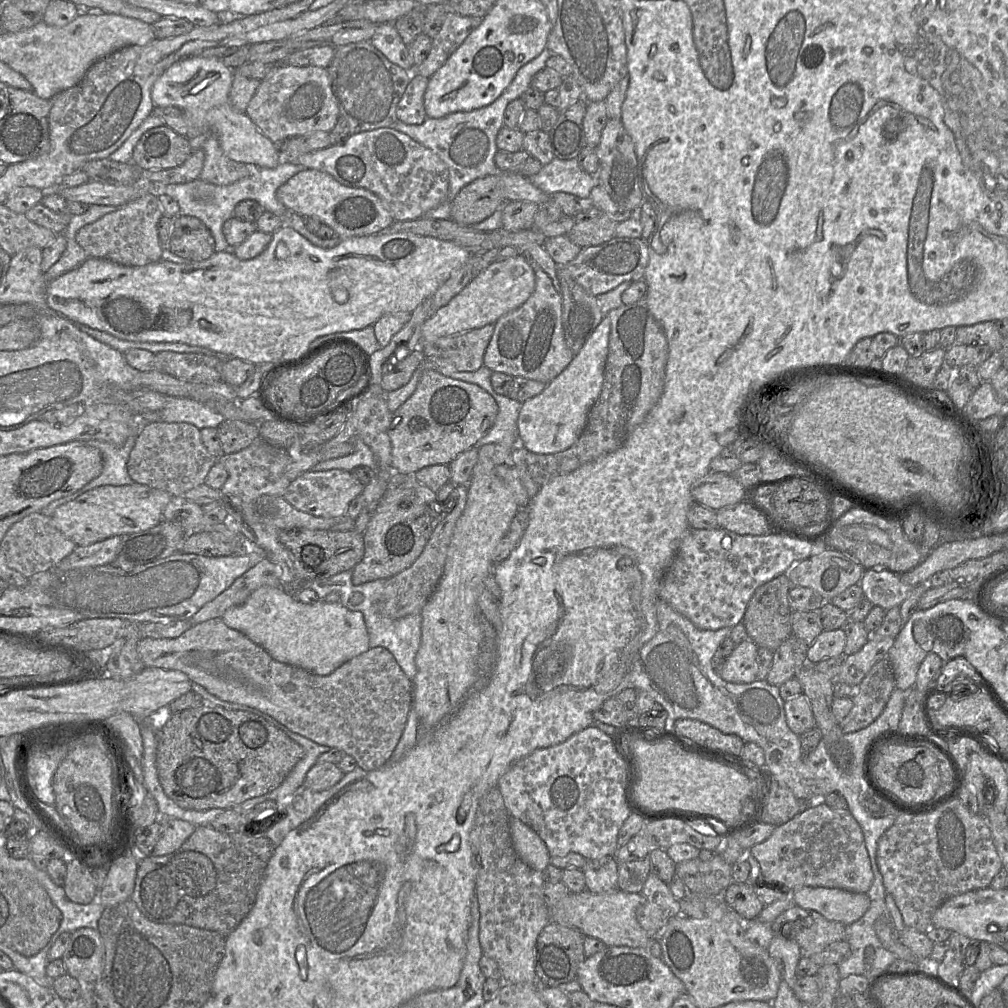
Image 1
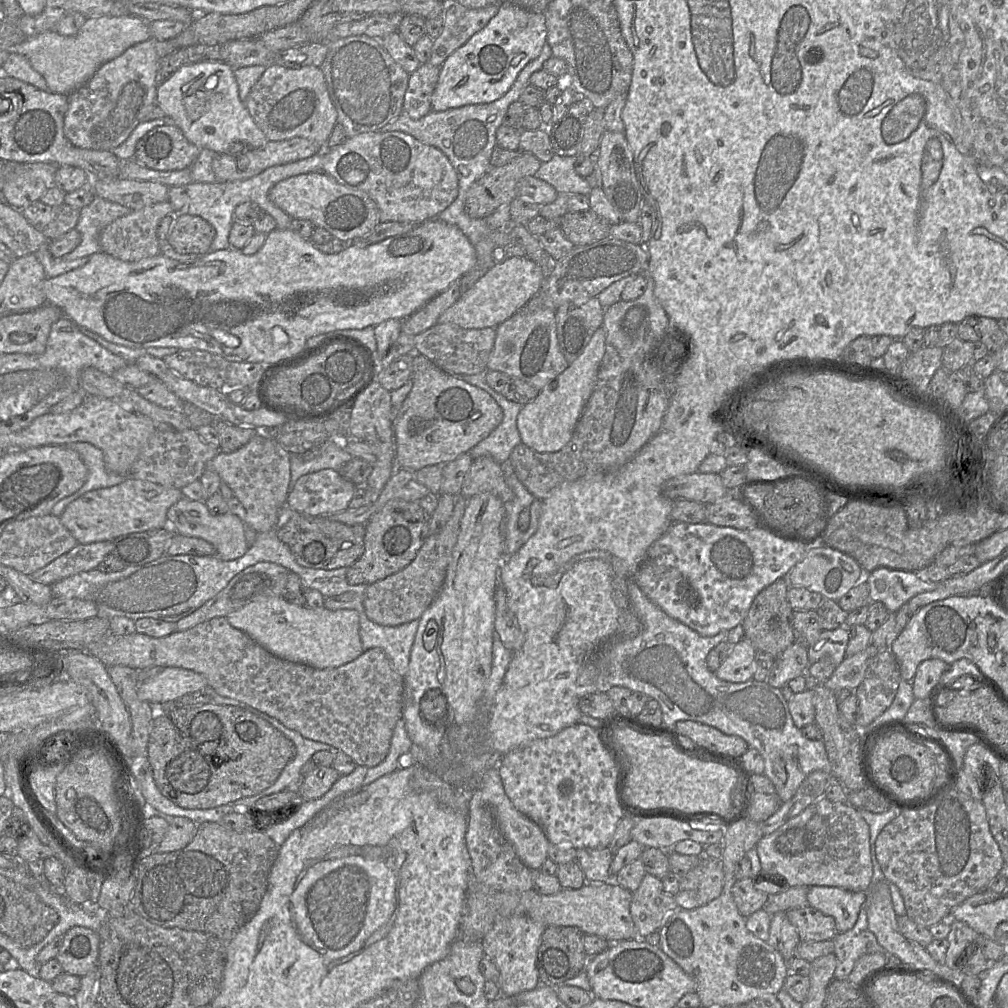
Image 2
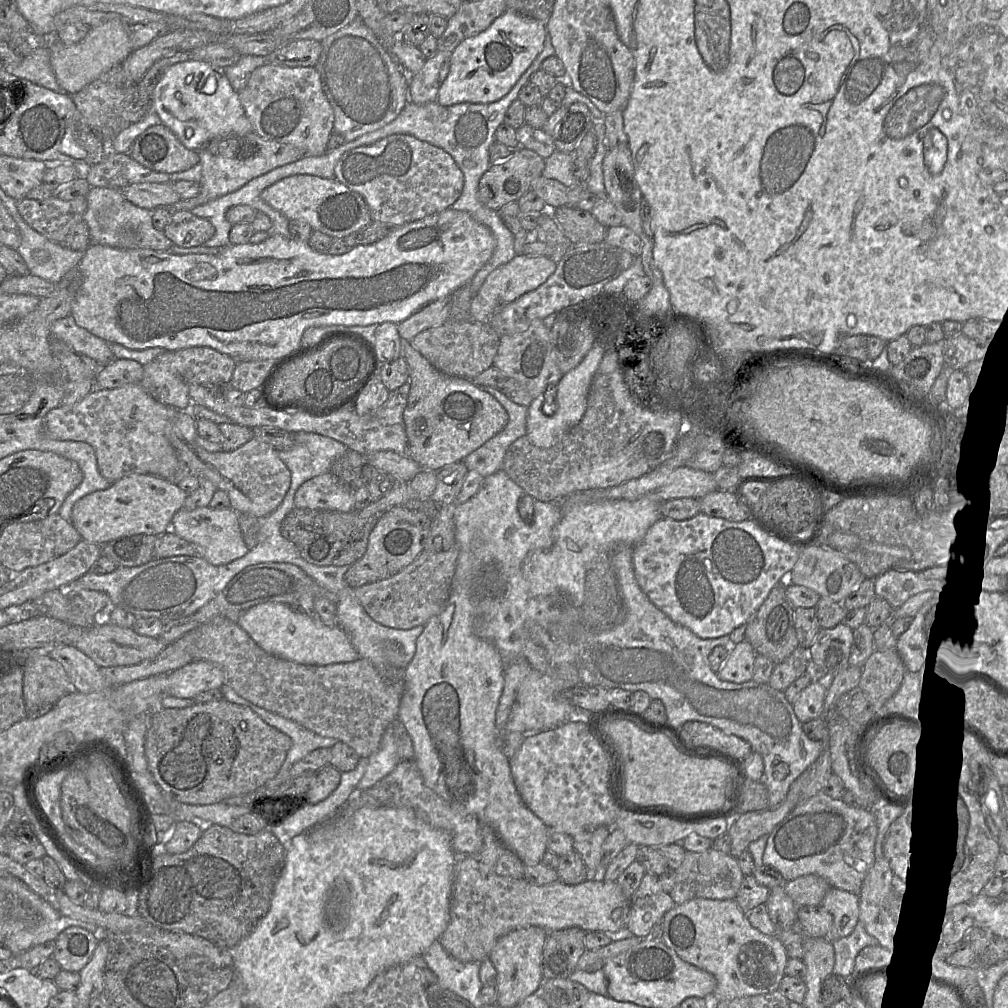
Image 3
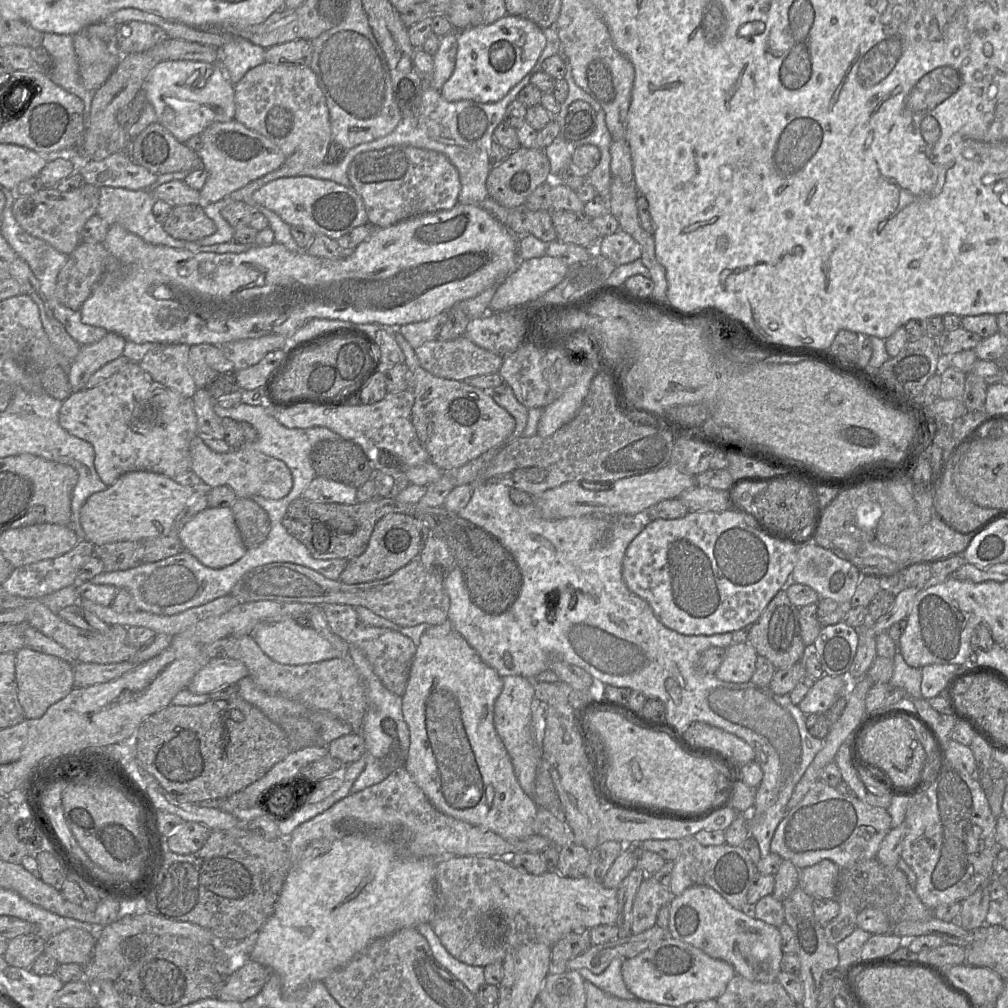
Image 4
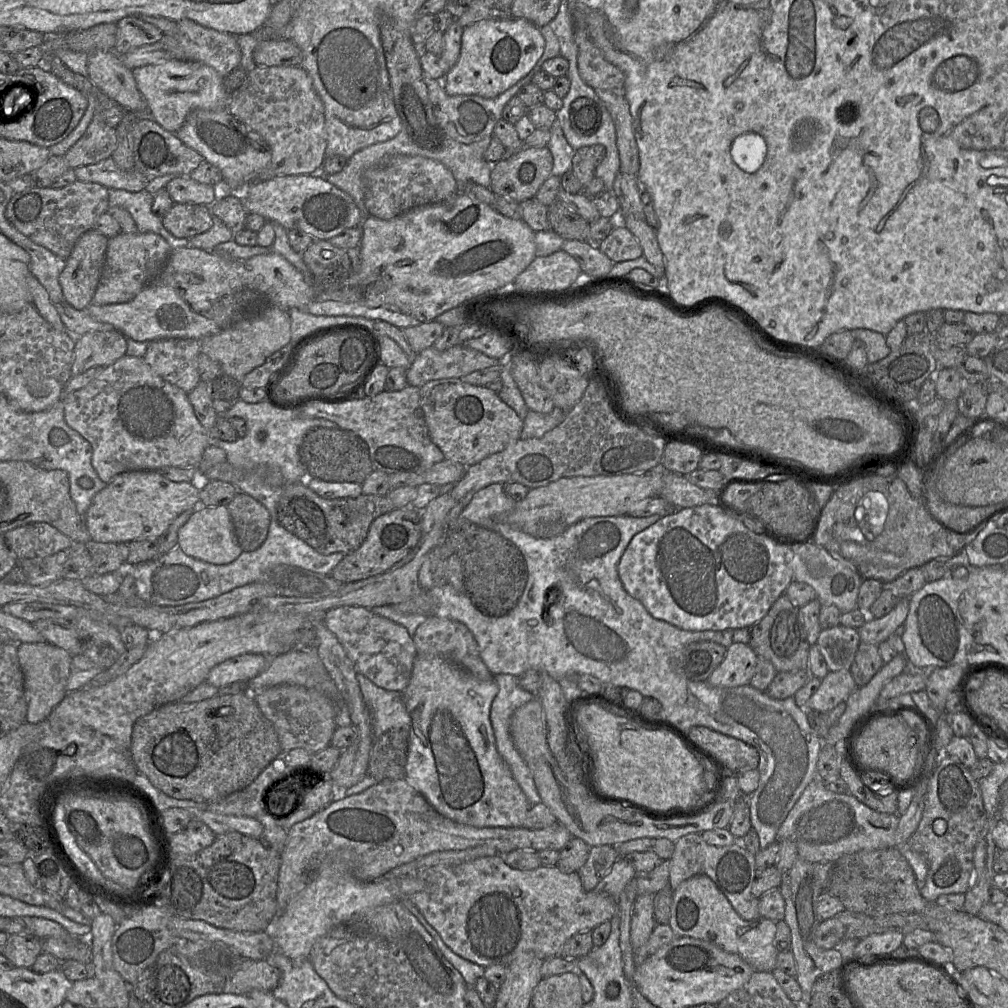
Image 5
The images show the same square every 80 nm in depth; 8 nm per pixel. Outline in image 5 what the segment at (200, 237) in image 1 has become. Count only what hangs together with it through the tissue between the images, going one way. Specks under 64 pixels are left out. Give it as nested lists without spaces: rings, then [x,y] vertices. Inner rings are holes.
[[[174,203],[162,223],[173,236],[186,239],[208,231],[213,225],[210,206],[194,203]]]

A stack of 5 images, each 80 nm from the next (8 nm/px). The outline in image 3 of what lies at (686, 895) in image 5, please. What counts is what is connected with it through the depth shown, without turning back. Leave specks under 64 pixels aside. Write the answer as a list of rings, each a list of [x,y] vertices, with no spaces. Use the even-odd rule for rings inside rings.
[[[695,898],[676,904],[665,913],[661,927],[666,946],[685,962],[715,977],[714,992],[704,998],[710,1005],[776,991],[785,976],[788,955],[783,942],[754,928],[736,900]]]

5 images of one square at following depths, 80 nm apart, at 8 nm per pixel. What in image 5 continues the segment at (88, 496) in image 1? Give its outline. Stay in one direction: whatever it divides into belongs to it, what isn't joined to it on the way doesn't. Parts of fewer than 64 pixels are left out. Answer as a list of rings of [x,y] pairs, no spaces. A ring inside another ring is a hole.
[[[127,471],[93,497],[84,524],[95,542],[157,541],[182,512],[200,506],[199,493],[191,482],[173,482],[160,471]]]

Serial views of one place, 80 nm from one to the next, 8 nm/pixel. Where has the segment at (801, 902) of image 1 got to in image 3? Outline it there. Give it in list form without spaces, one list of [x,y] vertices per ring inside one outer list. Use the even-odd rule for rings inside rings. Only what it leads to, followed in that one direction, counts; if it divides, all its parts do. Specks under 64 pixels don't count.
[[[831,887],[821,906],[833,916],[833,925],[826,937],[831,943],[846,937],[859,921],[859,894]]]

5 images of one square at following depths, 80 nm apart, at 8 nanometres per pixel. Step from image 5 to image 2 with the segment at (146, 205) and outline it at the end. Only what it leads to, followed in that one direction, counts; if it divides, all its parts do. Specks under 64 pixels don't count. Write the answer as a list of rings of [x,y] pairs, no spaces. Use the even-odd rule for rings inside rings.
[[[94,196],[91,203],[80,211],[75,229],[81,234],[80,244],[63,256],[66,261],[89,258],[100,252],[100,232],[114,220],[129,214],[132,210],[118,203]]]

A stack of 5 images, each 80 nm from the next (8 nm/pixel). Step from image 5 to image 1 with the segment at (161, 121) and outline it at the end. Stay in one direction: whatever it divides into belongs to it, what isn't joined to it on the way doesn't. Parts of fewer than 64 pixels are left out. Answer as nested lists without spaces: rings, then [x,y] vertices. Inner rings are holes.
[[[189,56],[173,63],[154,82],[151,98],[156,107],[172,106],[183,110],[193,125],[204,129],[205,135],[217,137],[228,158],[273,169],[282,161],[278,146],[257,129],[246,112],[239,112],[231,105],[229,94],[233,77],[233,70],[217,58]]]

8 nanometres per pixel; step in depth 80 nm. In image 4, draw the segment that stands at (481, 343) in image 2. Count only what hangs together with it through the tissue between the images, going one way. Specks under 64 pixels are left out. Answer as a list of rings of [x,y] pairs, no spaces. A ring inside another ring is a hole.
[[[466,336],[458,337],[452,341],[429,341],[415,349],[415,353],[421,367],[430,374],[449,380],[463,381],[483,374],[499,372],[503,363],[503,357],[485,350]]]

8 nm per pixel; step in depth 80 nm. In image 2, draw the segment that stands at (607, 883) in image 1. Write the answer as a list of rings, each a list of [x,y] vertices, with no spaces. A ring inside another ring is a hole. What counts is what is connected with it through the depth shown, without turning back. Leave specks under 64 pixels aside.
[[[606,848],[577,849],[576,861],[583,870],[587,883],[602,883],[610,881],[610,865],[614,855]]]

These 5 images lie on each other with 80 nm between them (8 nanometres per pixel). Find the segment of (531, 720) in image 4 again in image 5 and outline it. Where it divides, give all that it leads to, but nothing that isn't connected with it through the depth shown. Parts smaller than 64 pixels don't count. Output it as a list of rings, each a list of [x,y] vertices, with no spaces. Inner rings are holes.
[[[511,674],[495,675],[495,681],[498,684],[499,691],[495,696],[490,710],[490,720],[495,735],[496,746],[499,754],[508,765],[511,773],[526,795],[531,805],[541,803],[541,798],[534,783],[531,770],[525,763],[524,759],[516,749],[511,733],[510,733],[510,720],[517,708],[533,700],[534,696],[530,692],[524,690],[518,683],[519,676]]]

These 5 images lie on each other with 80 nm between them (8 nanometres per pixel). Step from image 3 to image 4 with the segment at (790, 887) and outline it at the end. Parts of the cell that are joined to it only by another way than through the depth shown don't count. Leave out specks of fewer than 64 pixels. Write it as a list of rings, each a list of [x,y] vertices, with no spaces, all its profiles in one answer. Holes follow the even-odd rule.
[[[822,860],[798,870],[798,886],[814,899],[836,899],[839,870],[834,862]]]

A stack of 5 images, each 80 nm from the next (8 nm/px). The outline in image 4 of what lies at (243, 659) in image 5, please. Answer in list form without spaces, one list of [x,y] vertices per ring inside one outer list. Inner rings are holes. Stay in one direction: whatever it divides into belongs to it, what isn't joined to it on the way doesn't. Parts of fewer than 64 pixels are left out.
[[[215,657],[195,674],[187,689],[195,694],[210,694],[223,686],[237,684],[247,675],[248,669],[243,662]]]

